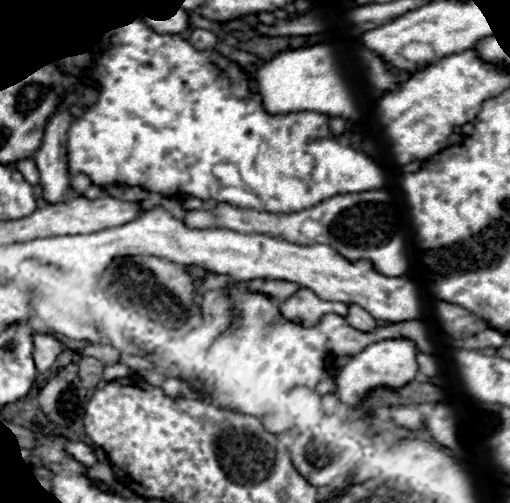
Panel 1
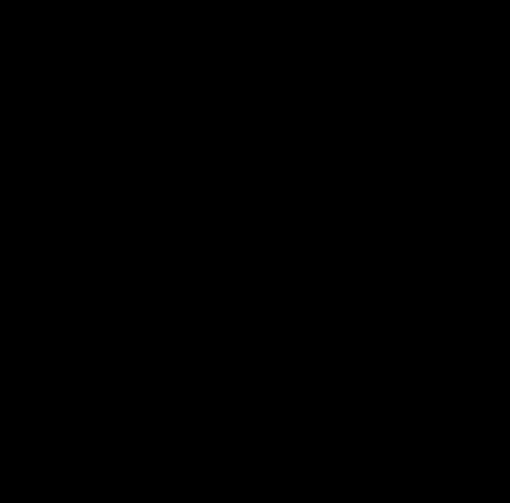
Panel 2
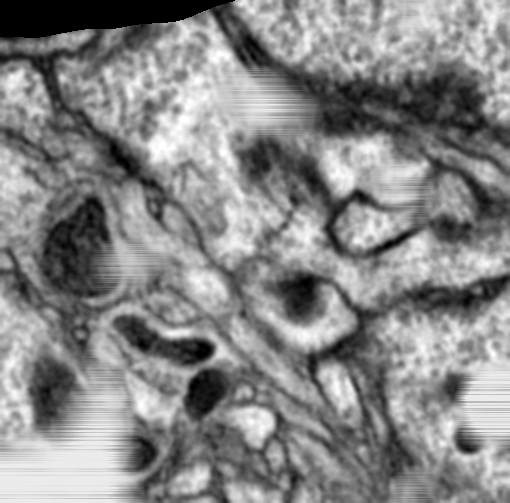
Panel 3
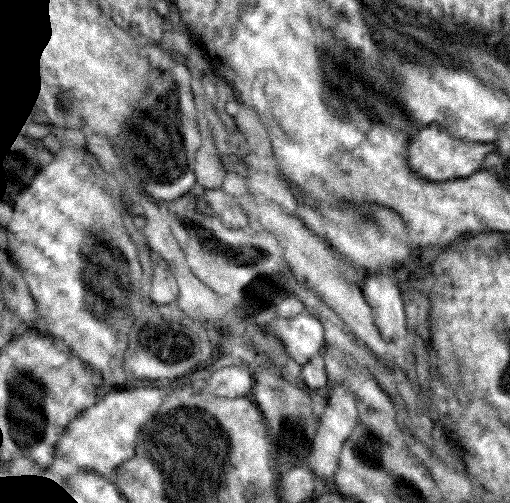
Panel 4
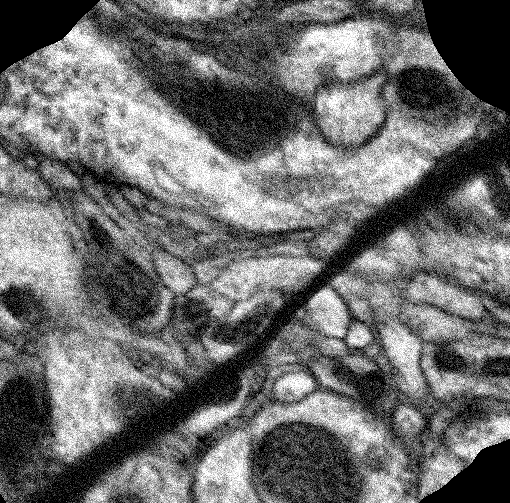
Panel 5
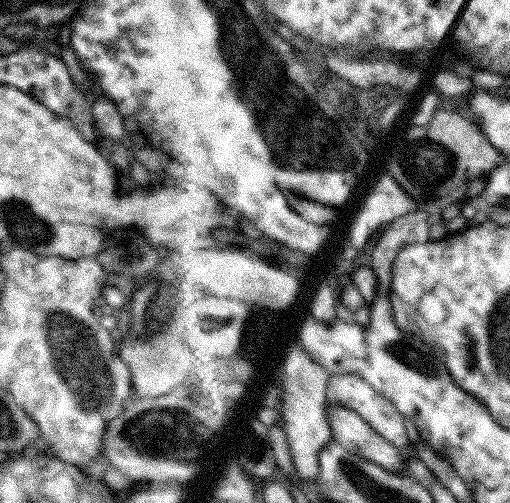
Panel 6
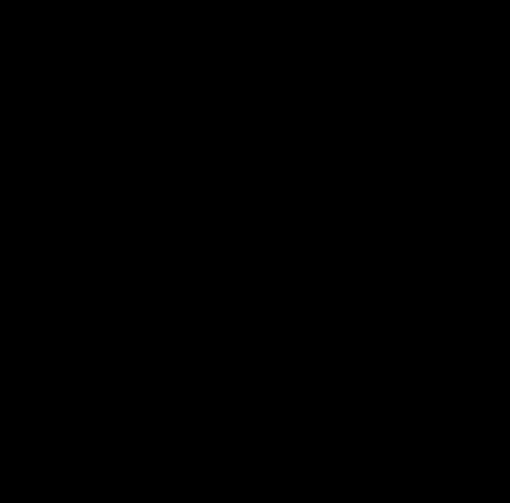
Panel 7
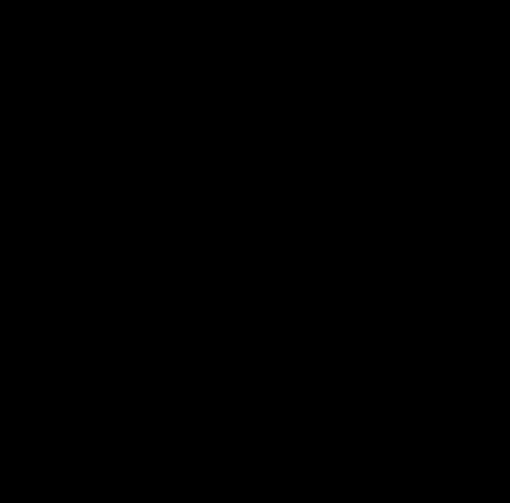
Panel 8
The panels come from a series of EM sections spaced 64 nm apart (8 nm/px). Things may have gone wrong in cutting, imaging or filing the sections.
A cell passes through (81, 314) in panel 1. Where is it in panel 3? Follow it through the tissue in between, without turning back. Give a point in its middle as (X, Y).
(24, 257)

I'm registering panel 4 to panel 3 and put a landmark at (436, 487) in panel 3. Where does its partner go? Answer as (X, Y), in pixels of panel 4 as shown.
(470, 425)

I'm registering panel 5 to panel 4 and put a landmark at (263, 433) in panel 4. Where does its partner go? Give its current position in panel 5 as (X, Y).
(350, 408)

